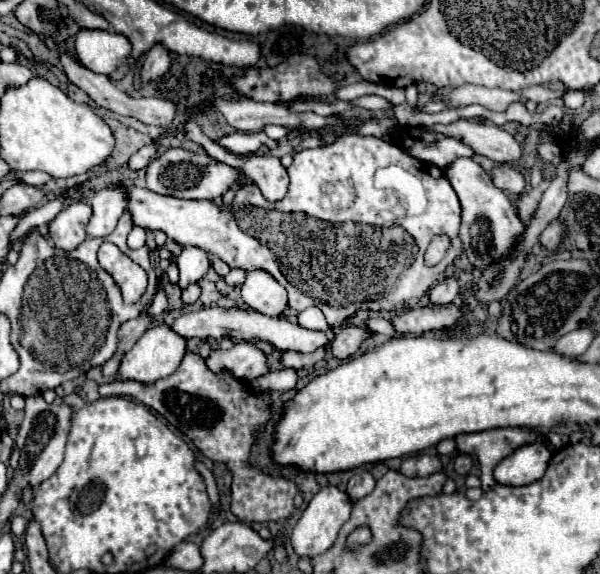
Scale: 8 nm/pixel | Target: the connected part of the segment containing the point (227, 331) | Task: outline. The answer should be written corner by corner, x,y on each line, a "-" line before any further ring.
202,307
200,311
188,311
182,313
172,325
170,329
174,333
178,333
184,339
222,339
222,337
232,337
234,341
268,341
274,347
278,347
280,351
300,351
300,353
312,353
314,349
326,345
332,339
332,329
328,329
326,333
322,331
310,331
300,327
298,323
288,321
286,317
268,317
262,315
258,311
246,311
246,309
224,309
224,307

